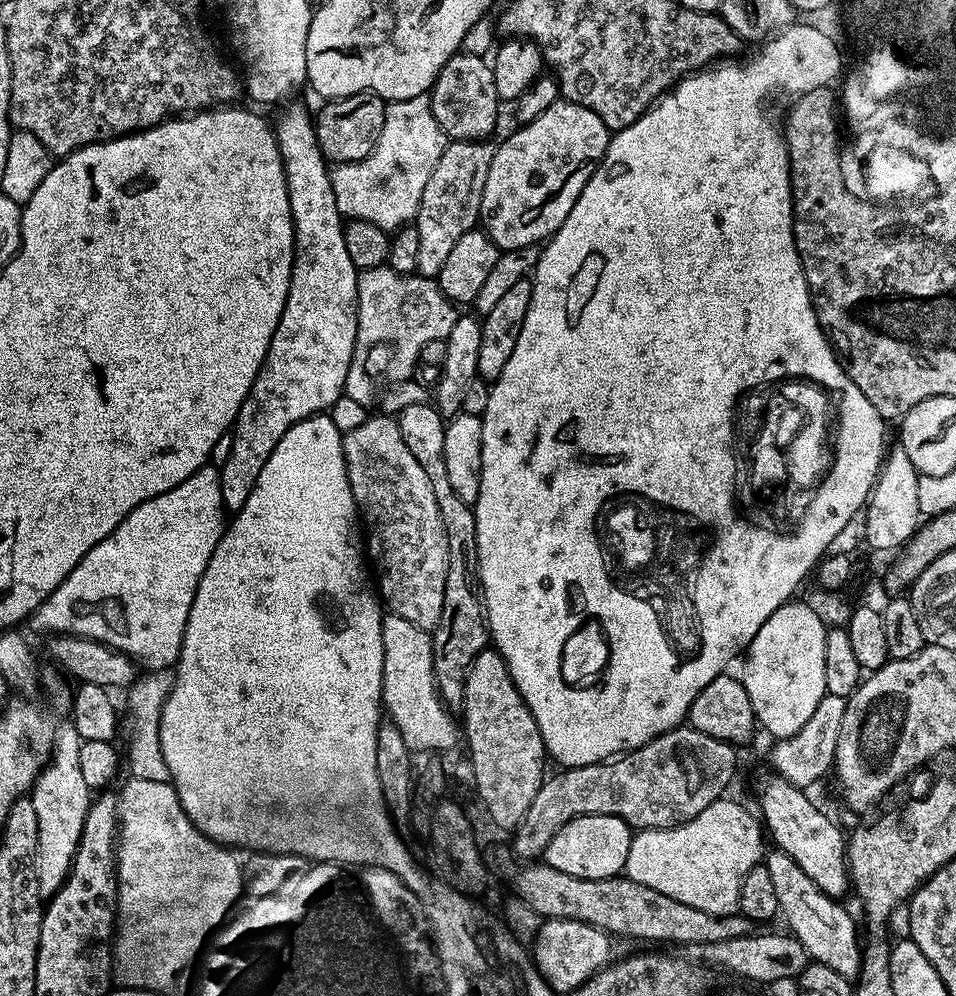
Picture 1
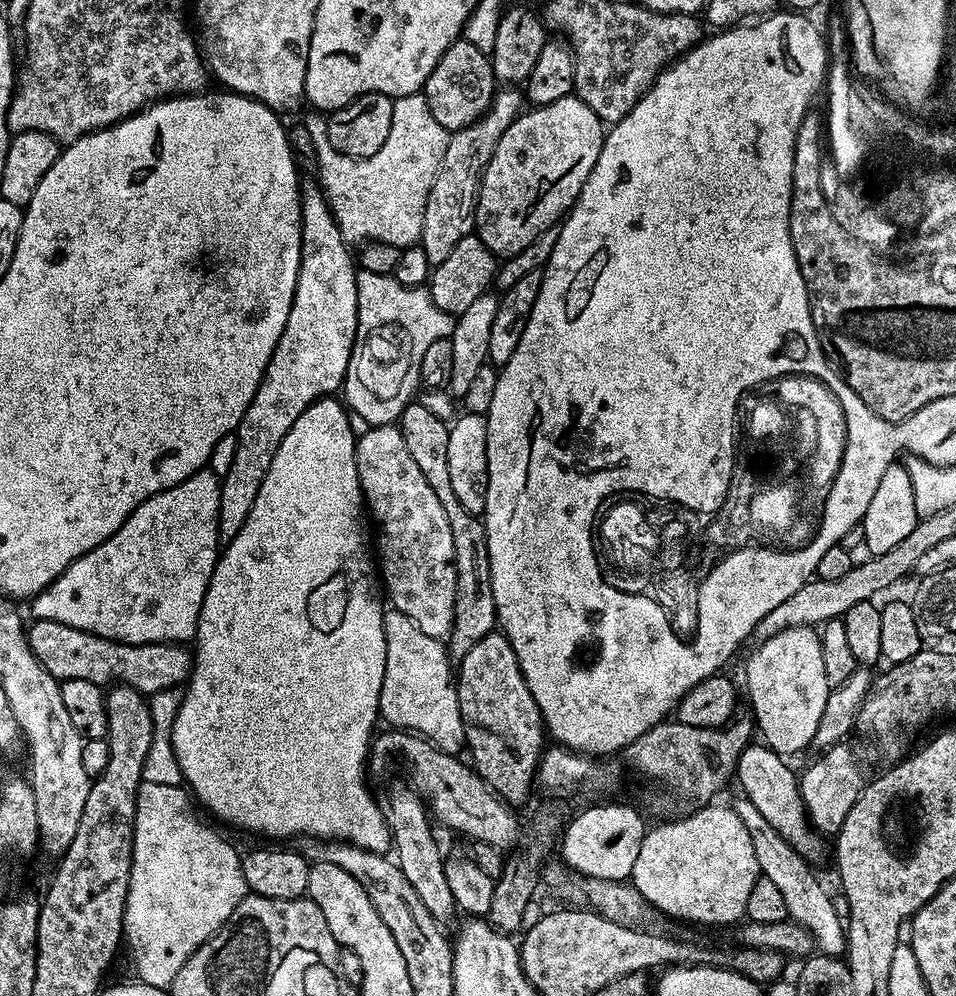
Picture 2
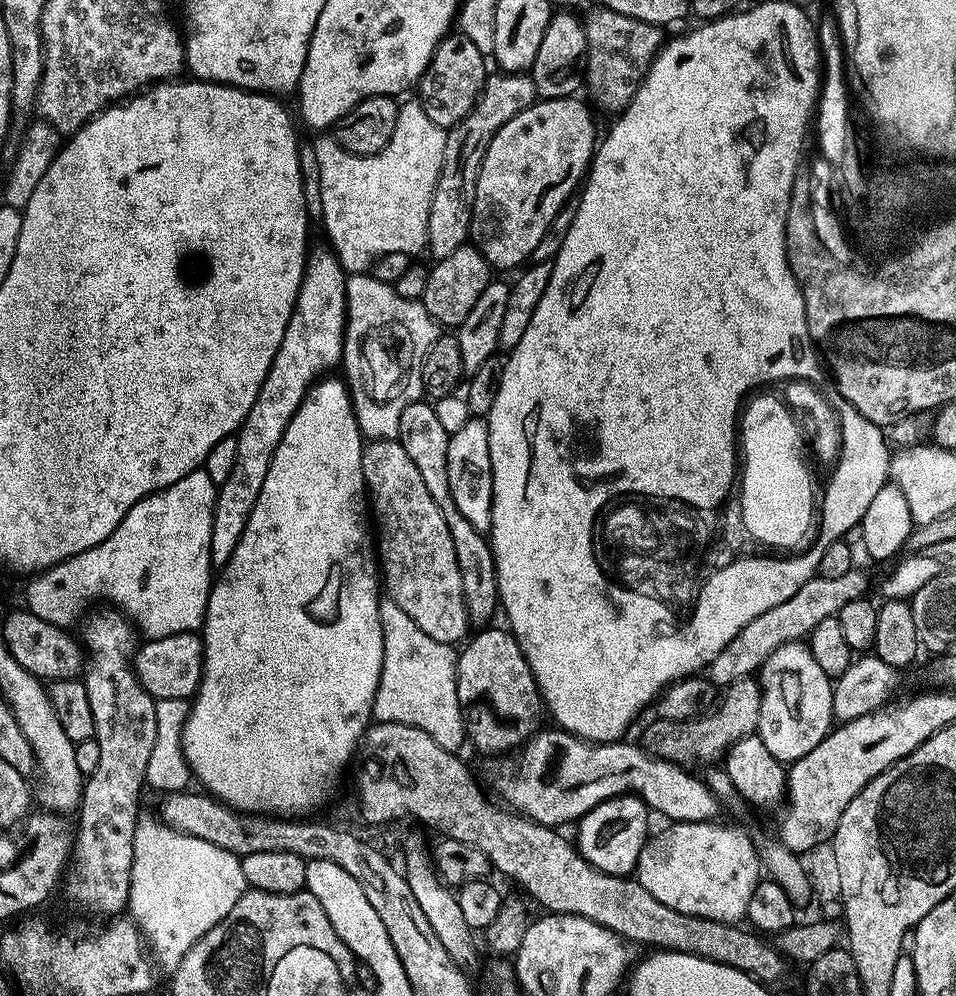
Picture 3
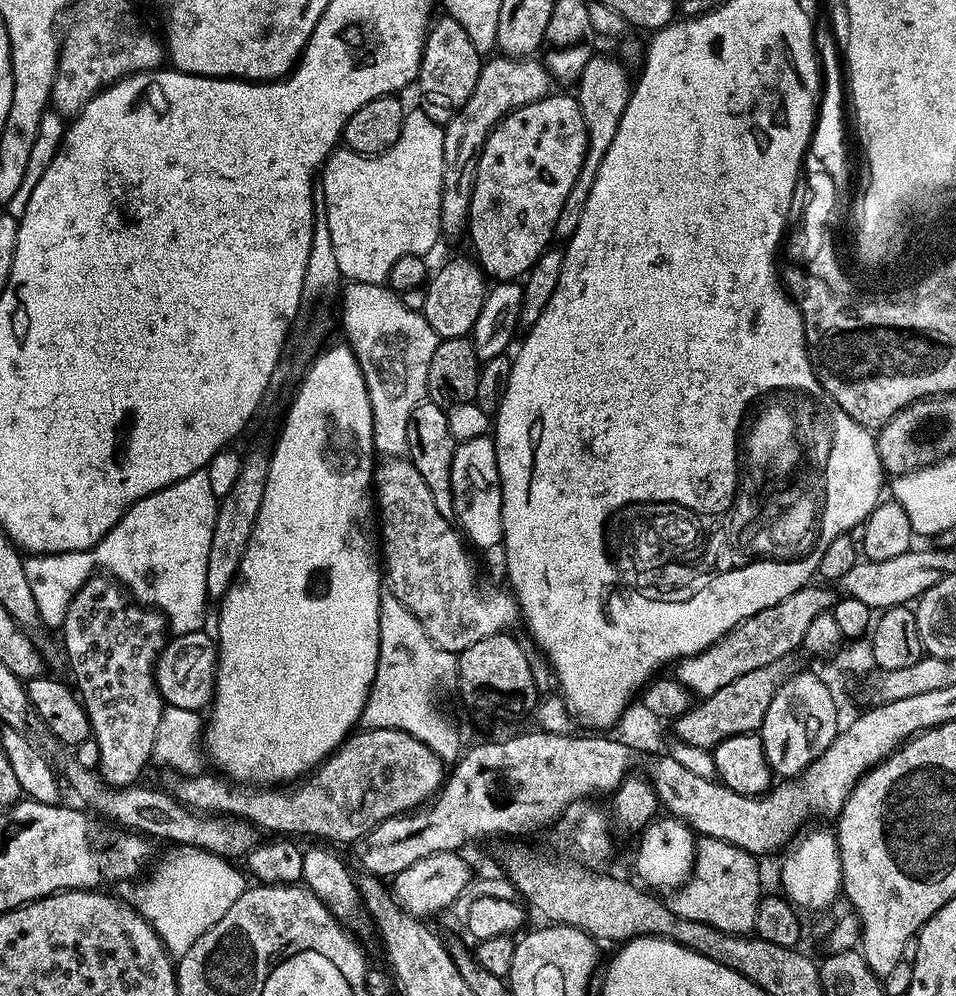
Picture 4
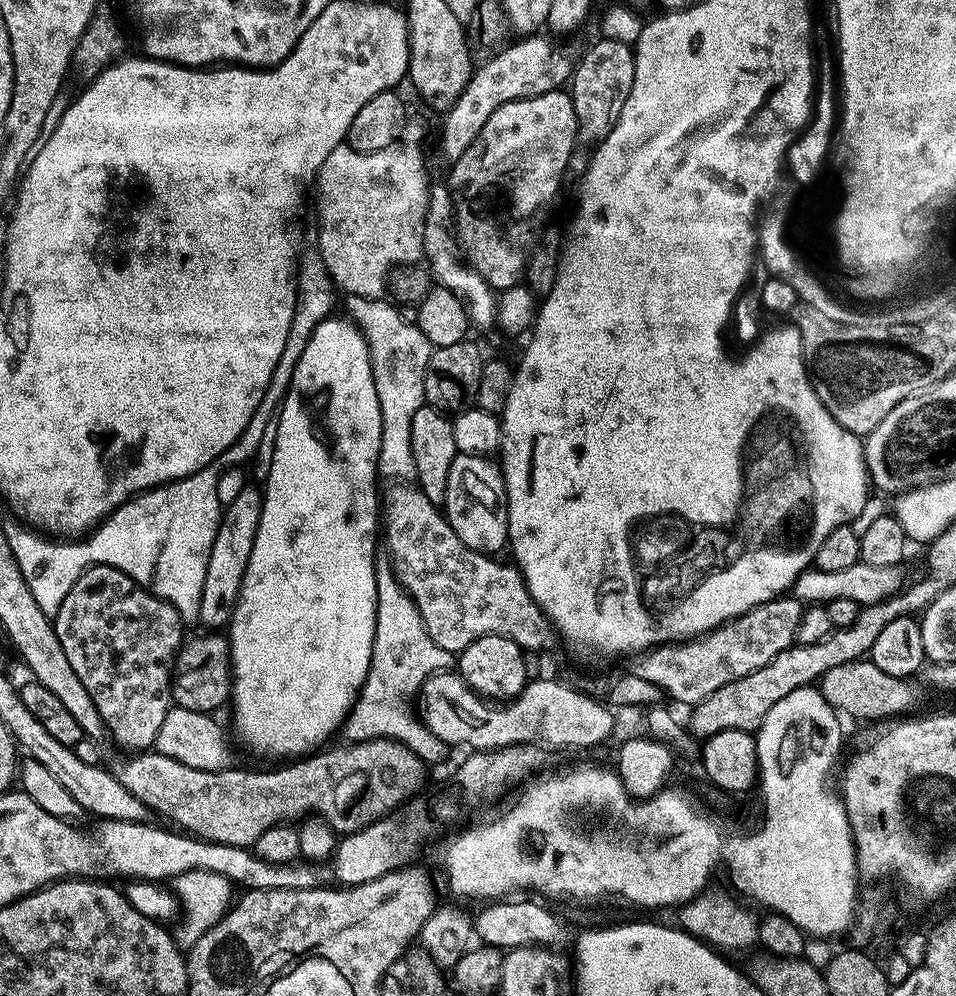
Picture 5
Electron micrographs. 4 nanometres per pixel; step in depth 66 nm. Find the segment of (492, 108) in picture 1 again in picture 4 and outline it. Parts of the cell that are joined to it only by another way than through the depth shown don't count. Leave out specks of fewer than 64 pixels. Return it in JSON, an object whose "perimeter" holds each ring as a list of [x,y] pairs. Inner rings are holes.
{"perimeter":[[[444,14],[441,17],[437,24],[435,21],[429,27],[428,34],[424,37],[418,77],[418,85],[420,84],[418,106],[430,118],[434,118],[434,122],[443,126],[454,118],[454,114],[458,114],[458,110],[462,110],[462,106],[466,106],[470,94],[474,94],[482,54],[474,50],[474,42],[470,42],[466,30],[462,30],[462,26],[458,26],[458,22],[454,22],[452,16]]]}

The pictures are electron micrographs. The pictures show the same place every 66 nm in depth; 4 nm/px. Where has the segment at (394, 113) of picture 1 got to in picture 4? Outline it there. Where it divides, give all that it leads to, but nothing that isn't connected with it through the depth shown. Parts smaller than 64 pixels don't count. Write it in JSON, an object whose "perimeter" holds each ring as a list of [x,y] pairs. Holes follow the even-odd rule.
{"perimeter":[[[412,106],[405,111],[404,125],[398,134],[398,142],[394,142],[385,152],[380,153],[378,156],[360,156],[358,153],[352,151],[347,146],[340,146],[333,151],[332,155],[324,161],[322,165],[322,180],[324,176],[324,184],[322,184],[322,191],[326,194],[326,222],[330,226],[330,242],[334,242],[334,259],[338,262],[338,270],[341,277],[348,282],[366,282],[367,284],[384,284],[390,274],[390,266],[394,266],[394,262],[398,262],[398,258],[406,258],[407,256],[422,256],[427,257],[428,251],[436,244],[436,239],[441,239],[442,233],[440,231],[440,203],[442,202],[442,174],[444,173],[444,130],[438,123],[434,122],[434,118],[430,118],[419,106]]]}

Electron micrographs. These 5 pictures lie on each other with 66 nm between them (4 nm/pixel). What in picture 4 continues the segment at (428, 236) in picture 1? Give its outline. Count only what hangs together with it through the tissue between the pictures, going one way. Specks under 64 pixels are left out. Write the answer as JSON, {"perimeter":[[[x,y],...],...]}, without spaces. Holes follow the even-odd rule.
{"perimeter":[[[503,54],[493,55],[480,65],[478,82],[474,94],[454,114],[454,118],[443,125],[444,173],[442,174],[442,202],[440,203],[440,231],[447,236],[464,236],[468,227],[470,198],[474,194],[474,178],[478,170],[478,158],[486,146],[486,138],[499,124],[500,119],[513,108],[521,108],[549,95],[550,77],[548,69],[536,58],[517,58]]]}

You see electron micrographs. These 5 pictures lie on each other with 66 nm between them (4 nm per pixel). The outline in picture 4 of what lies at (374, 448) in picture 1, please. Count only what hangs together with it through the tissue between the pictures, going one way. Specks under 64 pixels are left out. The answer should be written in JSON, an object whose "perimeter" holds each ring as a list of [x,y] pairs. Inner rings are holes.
{"perimeter":[[[384,458],[375,465],[374,504],[378,509],[378,536],[382,541],[382,572],[386,577],[387,591],[392,592],[394,598],[398,598],[398,602],[402,602],[402,606],[418,618],[418,622],[422,622],[422,630],[430,634],[430,642],[434,642],[434,646],[459,654],[474,646],[474,642],[482,642],[482,638],[497,636],[499,632],[508,632],[515,624],[521,623],[520,607],[507,587],[483,588],[476,581],[476,568],[468,557],[469,549],[461,533],[454,527],[453,521],[438,514],[434,497],[426,482],[422,482],[422,474],[414,470],[411,460]]]}

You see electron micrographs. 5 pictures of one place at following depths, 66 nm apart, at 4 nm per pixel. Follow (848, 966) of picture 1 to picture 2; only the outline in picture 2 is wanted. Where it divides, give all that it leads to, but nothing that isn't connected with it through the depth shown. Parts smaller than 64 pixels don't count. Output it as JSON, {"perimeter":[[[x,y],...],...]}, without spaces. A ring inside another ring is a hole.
{"perimeter":[[[743,794],[737,795],[737,798],[731,800],[730,806],[738,814],[738,818],[746,825],[746,830],[749,831],[750,840],[754,845],[754,856],[758,860],[761,875],[770,879],[774,886],[782,893],[782,898],[785,899],[789,919],[797,922],[810,932],[814,937],[815,947],[823,954],[828,956],[840,956],[845,953],[847,949],[847,933],[843,919],[834,912],[831,893],[826,892],[825,888],[818,882],[813,870],[810,868],[811,864],[800,852],[794,850],[792,846],[776,830],[774,826],[762,814],[755,809],[754,804],[746,799]]]}

